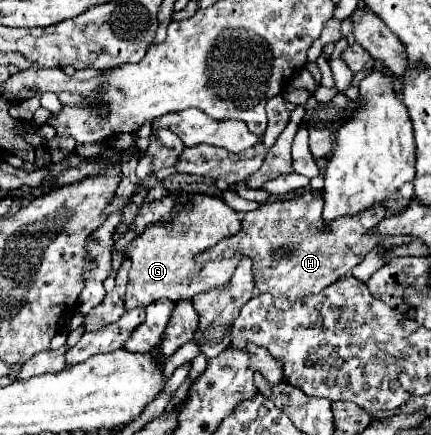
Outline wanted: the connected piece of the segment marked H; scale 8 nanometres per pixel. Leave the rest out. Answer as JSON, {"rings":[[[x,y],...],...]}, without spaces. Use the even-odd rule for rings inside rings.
{"rings":[[[313,193],[295,199],[263,201],[255,211],[243,215],[243,227],[239,231],[239,245],[235,255],[245,255],[253,259],[255,285],[261,293],[287,295],[291,301],[307,293],[319,293],[323,287],[335,283],[337,279],[351,273],[351,269],[363,261],[363,257],[379,243],[379,235],[369,233],[375,225],[385,219],[385,209],[365,209],[355,217],[341,217],[331,223],[331,229],[323,229],[323,197],[313,197]]]}

